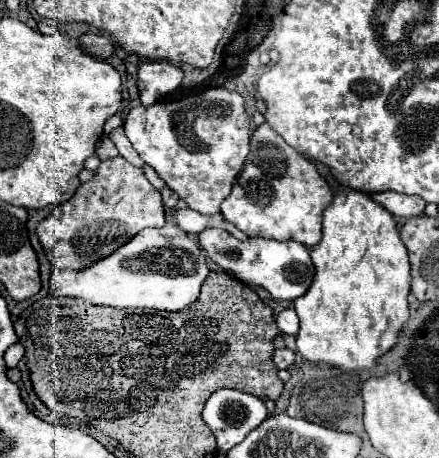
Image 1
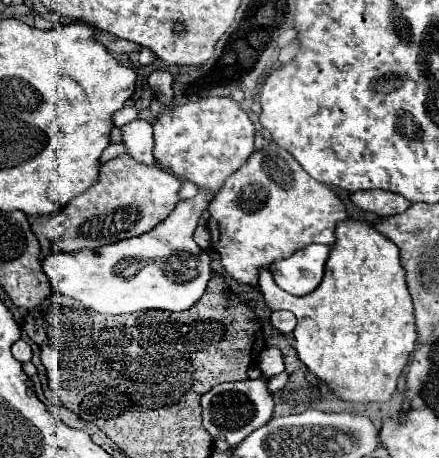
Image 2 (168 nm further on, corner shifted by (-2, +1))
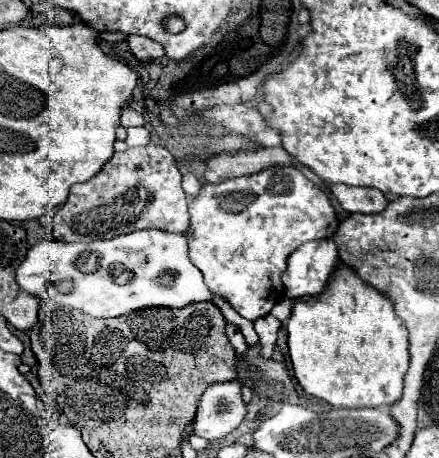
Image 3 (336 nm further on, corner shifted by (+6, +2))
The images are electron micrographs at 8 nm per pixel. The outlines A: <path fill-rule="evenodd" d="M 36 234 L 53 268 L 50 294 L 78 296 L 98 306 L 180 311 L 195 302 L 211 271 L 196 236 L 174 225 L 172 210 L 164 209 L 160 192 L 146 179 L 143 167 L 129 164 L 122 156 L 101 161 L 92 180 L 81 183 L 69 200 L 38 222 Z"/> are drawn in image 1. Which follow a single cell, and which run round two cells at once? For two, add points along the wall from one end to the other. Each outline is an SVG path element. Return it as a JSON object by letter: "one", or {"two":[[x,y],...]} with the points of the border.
{"A":{"two":[[165,209],[165,223],[161,227],[138,231],[123,245],[83,269],[53,269]]}}

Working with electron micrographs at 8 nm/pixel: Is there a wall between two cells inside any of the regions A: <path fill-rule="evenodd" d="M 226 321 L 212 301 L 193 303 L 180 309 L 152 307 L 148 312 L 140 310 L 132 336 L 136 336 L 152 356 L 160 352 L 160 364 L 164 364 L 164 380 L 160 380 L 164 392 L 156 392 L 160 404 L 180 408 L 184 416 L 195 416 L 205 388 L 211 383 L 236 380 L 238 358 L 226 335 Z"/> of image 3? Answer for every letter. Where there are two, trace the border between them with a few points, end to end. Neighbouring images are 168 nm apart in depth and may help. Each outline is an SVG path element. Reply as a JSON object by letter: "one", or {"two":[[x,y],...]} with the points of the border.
{"A":"one"}

